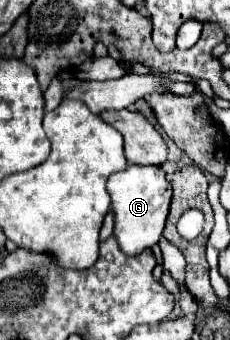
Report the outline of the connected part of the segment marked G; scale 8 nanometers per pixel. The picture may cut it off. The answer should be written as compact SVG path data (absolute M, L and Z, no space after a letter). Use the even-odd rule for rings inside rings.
M130 165L124 171L110 175L108 193L112 197L114 239L118 241L120 251L126 255L138 255L156 245L162 237L172 199L172 187L166 181L164 171L156 165Z

